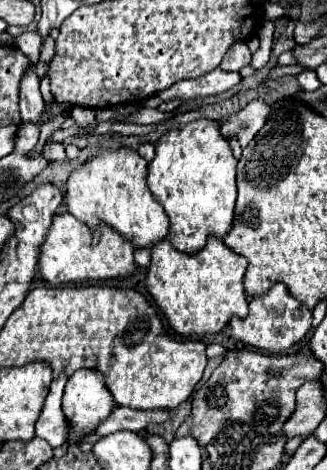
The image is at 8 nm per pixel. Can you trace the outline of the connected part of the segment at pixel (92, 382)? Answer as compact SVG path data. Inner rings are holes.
M78 369L66 383L62 409L70 421L68 443L88 435L114 409L114 397L106 387L106 377L96 369Z

